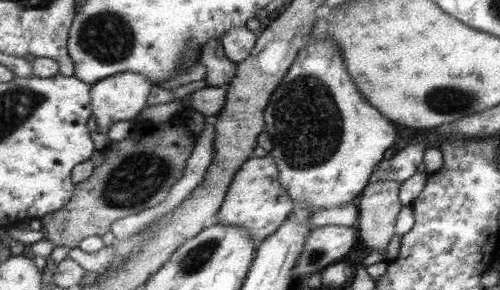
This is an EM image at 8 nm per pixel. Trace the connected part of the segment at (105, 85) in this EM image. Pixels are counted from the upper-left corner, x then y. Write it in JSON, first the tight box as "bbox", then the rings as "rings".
{"bbox":[91,72,150,130],"rings":[[[130,72],[116,73],[111,77],[91,85],[91,118],[94,118],[97,130],[106,130],[114,122],[134,121],[134,116],[146,106],[150,92],[150,81],[143,74]]]}

